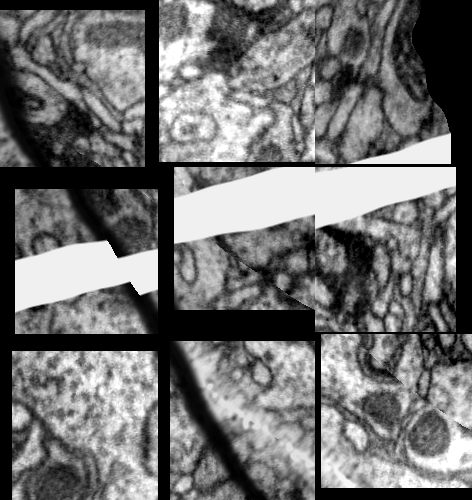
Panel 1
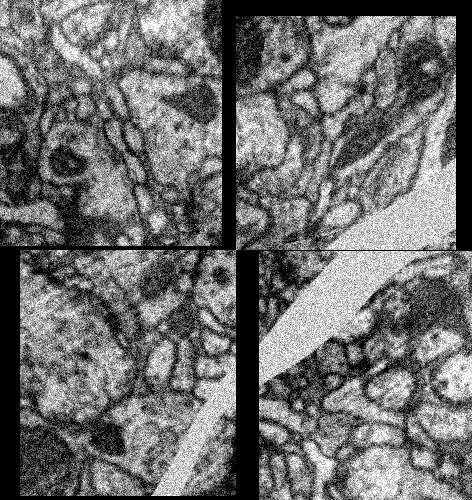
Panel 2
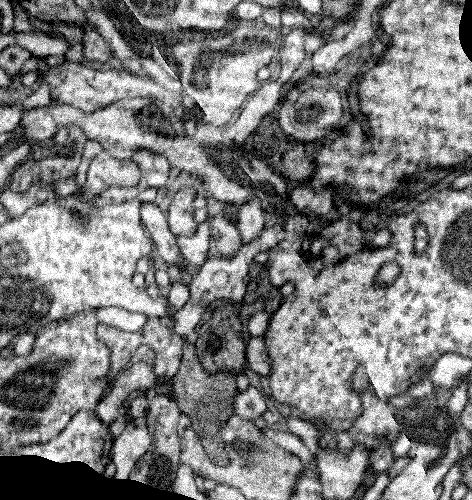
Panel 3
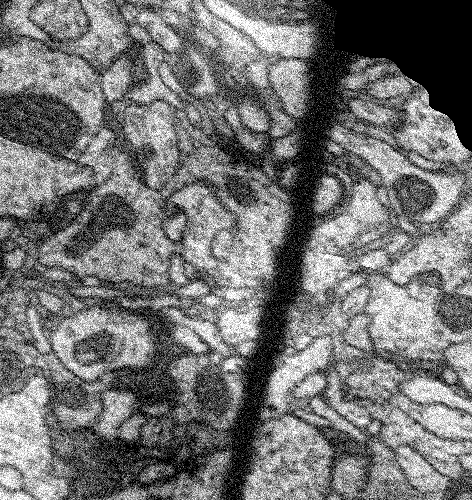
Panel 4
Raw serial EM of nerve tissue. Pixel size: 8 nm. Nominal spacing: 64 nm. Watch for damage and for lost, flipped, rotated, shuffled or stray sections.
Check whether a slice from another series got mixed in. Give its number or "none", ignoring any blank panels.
none

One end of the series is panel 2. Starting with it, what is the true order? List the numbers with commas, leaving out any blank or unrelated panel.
2, 4, 1, 3

